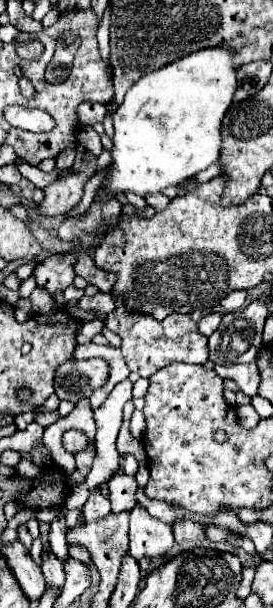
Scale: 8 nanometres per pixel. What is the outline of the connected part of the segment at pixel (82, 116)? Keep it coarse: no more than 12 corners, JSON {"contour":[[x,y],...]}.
{"contour":[[117,103],[79,105],[79,123],[103,123],[119,105]]}

